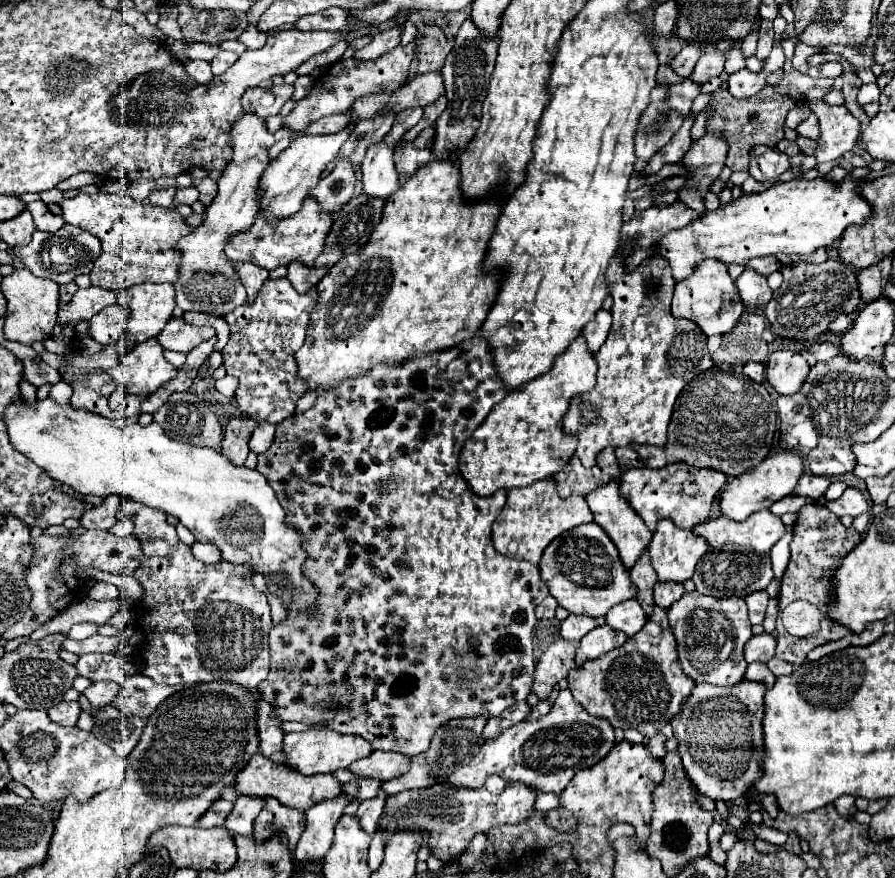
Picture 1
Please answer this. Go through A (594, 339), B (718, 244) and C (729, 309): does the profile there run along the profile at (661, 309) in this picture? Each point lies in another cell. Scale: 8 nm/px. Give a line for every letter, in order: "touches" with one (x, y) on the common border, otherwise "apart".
A: touches (608, 332)
B: touches (668, 266)
C: touches (683, 317)

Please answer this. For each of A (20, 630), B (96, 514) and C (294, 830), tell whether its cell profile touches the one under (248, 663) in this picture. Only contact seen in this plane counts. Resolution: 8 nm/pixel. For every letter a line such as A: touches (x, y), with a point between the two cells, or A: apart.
A: touches (140, 553)
B: touches (119, 509)
C: apart

